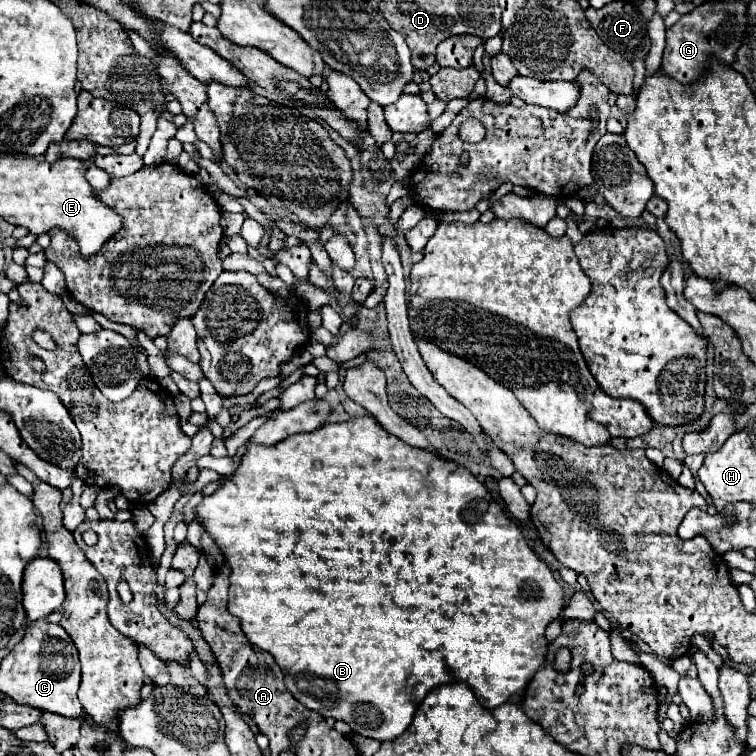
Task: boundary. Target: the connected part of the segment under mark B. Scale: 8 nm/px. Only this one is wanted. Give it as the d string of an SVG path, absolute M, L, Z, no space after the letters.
M368 415L344 423L326 423L314 433L298 433L272 447L250 445L236 473L212 495L204 497L194 509L194 515L216 541L230 565L228 611L240 619L240 629L250 643L274 657L278 667L284 671L288 691L304 707L318 711L324 717L346 721L354 733L378 741L390 741L402 735L412 723L418 703L440 683L468 683L474 691L478 691L478 703L486 709L506 703L514 693L522 691L542 667L548 649L544 631L552 619L562 615L564 609L564 591L552 571L526 545L522 531L474 475L428 451L406 445L398 437L386 433L386 429Z

